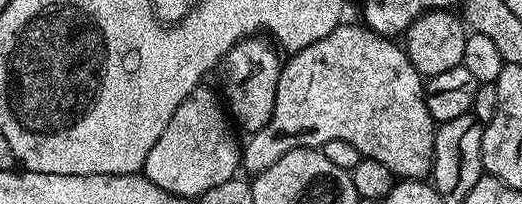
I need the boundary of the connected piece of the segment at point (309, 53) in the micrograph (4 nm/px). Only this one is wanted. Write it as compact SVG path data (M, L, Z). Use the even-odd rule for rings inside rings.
M342 22L327 38L319 38L301 52L292 53L284 61L275 90L275 110L263 126L244 141L239 160L249 174L267 170L296 148L321 149L327 142L351 142L361 157L383 162L394 177L407 180L425 180L433 170L433 134L435 122L427 110L425 86L421 73L409 61L400 43L386 40L369 31L368 27L356 28Z

